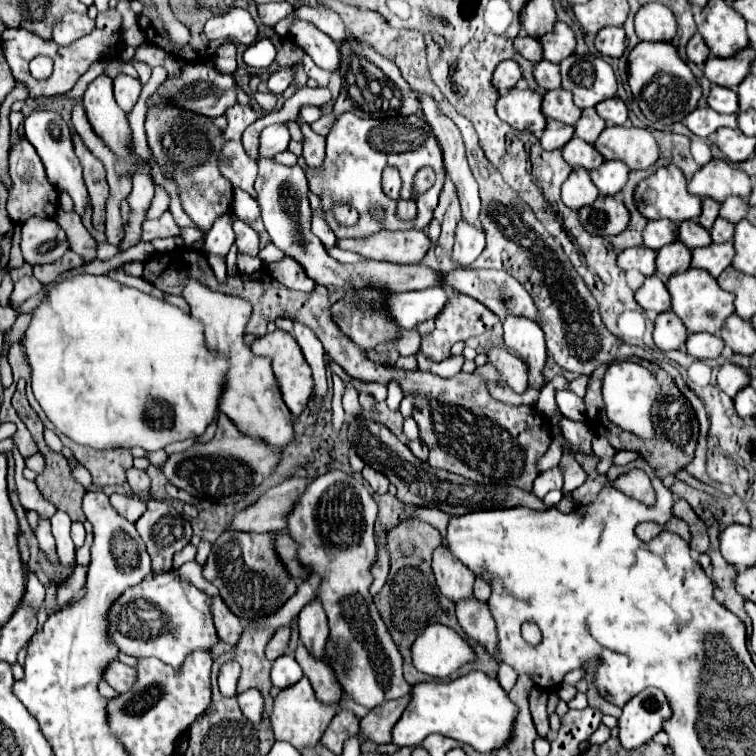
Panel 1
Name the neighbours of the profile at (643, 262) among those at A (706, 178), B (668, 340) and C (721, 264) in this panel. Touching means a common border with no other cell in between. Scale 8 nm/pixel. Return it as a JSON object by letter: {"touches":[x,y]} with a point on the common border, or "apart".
{"A":"apart","B":"apart","C":"apart"}

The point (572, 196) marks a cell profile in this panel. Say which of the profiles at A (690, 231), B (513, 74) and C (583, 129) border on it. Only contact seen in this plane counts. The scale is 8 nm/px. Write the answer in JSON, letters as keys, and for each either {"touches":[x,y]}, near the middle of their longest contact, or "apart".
{"A":"apart","B":"apart","C":"apart"}

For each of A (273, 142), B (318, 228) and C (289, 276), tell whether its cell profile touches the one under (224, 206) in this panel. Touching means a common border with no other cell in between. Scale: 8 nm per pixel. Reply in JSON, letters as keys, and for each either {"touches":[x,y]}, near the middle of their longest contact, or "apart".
{"A":"apart","B":"apart","C":"apart"}

